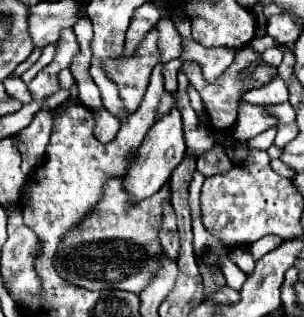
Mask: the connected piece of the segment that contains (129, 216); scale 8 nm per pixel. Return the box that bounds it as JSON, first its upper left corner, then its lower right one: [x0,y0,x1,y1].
[56,177,170,295]

